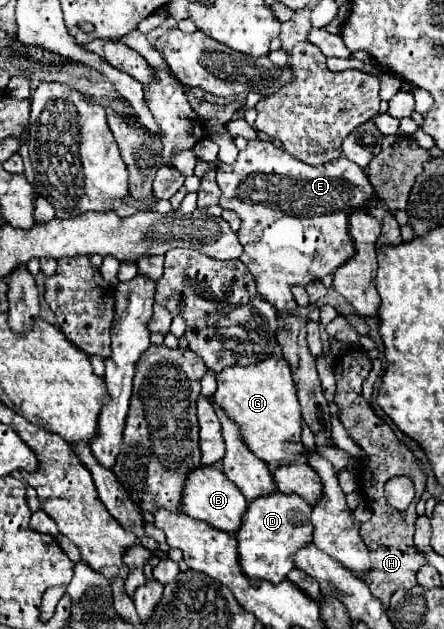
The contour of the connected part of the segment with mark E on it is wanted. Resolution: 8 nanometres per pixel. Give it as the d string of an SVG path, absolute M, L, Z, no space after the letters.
M261 140L247 142L247 148L239 152L235 164L229 166L219 162L217 184L221 188L219 206L225 210L235 210L241 216L241 228L237 236L245 250L239 260L253 274L257 292L267 298L279 312L293 312L297 308L291 286L305 288L313 280L321 280L323 276L333 274L349 258L353 258L355 246L349 236L349 216L355 210L361 210L373 196L373 186L367 172L355 162L349 162L341 156L321 166L309 166L287 154L283 148Z

